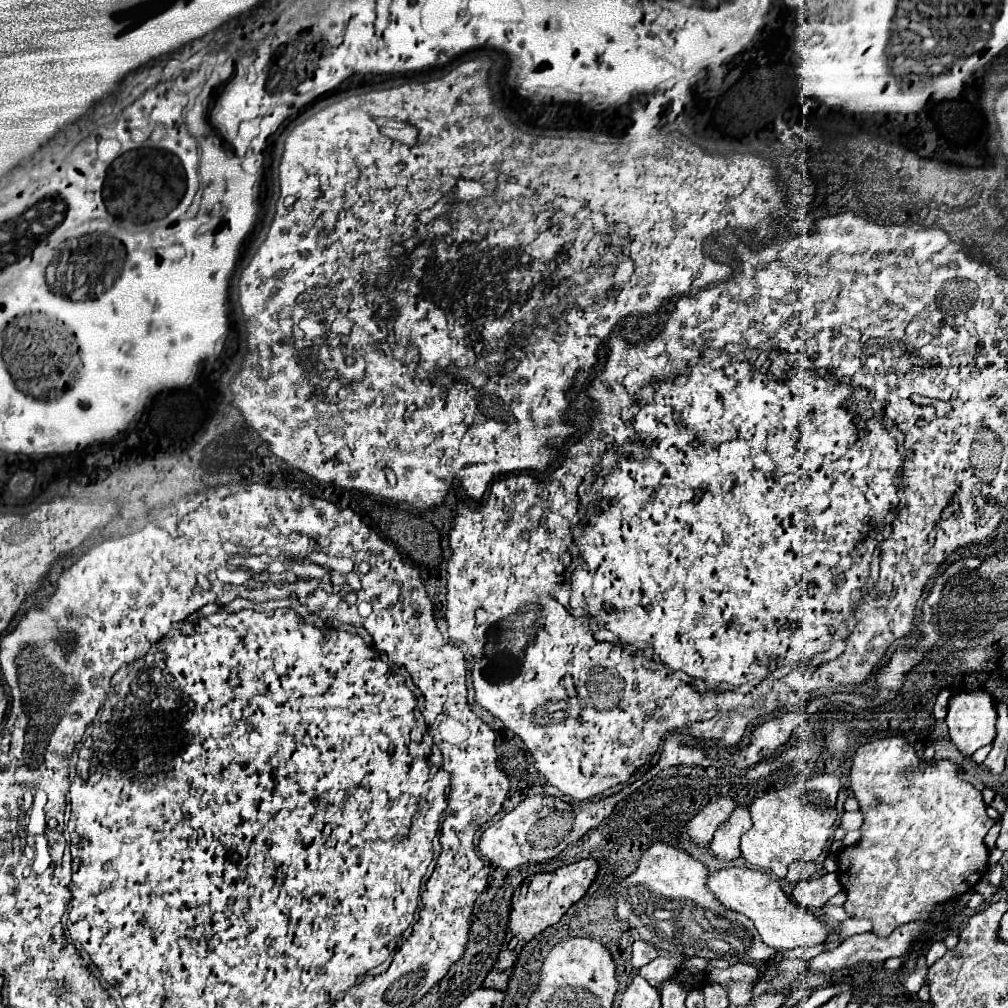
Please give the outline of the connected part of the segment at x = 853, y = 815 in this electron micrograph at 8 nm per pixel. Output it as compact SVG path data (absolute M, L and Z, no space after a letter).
M857 810L857 812L845 812L843 818L841 818L841 828L845 828L847 832L849 830L859 830L863 824L863 812Z

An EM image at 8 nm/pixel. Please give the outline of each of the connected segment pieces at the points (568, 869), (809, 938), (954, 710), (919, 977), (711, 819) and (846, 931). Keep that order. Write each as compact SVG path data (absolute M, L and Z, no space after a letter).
M591 858L589 860L579 860L575 864L557 868L555 872L535 874L531 880L527 880L525 888L521 888L521 890L515 892L511 920L509 920L509 928L507 928L507 940L509 940L509 944L507 942L503 944L503 950L501 950L501 956L499 956L497 964L493 966L491 974L485 978L485 984L483 984L485 988L497 988L497 990L505 990L507 988L509 978L513 974L515 960L517 960L519 952L523 950L523 946L531 938L539 936L545 928L555 926L563 918L563 914L587 894L591 882L597 876L597 870L599 870L599 864L595 860L591 860Z
M725 868L719 874L709 874L711 892L731 910L745 914L755 922L763 942L775 950L791 950L791 948L809 948L815 944L823 944L833 932L835 926L811 914L807 908L789 900L781 890L779 882L765 872L749 870L749 868Z
M961 692L949 700L947 726L951 742L957 750L971 758L981 746L987 746L997 736L997 710L985 692Z
M919 956L917 958L917 964L915 964L915 970L909 974L909 976L903 976L903 986L907 992L911 994L917 994L921 990L921 986L925 984L927 980L927 964L925 964L925 956Z
M719 798L717 802L711 802L707 808L703 808L687 828L687 834L695 846L709 846L713 840L715 830L725 822L731 812L735 810L735 802L731 798Z
M849 918L845 922L841 922L841 928L837 930L837 938L847 938L853 934L865 934L873 930L873 922L869 918Z

